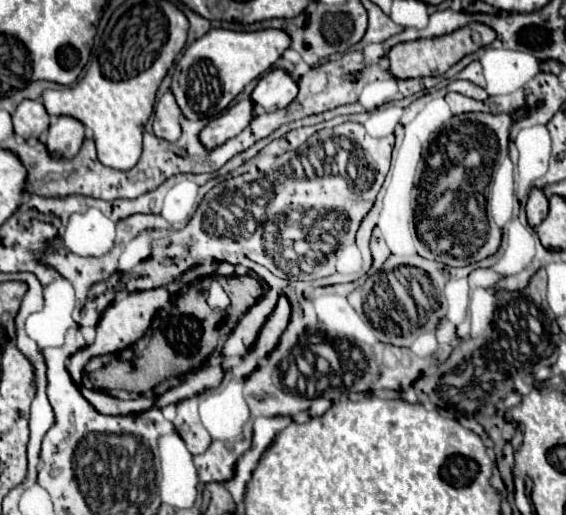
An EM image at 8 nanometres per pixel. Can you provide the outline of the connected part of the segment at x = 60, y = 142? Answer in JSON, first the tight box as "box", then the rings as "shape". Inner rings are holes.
{"box":[47,116,85,160],"shape":[[[59,116],[51,120],[47,130],[47,150],[55,158],[71,160],[77,156],[85,140],[85,126],[69,116]]]}

